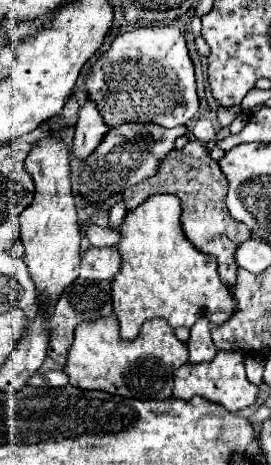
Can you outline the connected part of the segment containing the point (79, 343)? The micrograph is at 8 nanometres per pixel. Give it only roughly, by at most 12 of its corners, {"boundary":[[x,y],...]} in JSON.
{"boundary":[[111,314],[77,326],[69,384],[171,398],[187,344],[165,320],[137,340]]}

